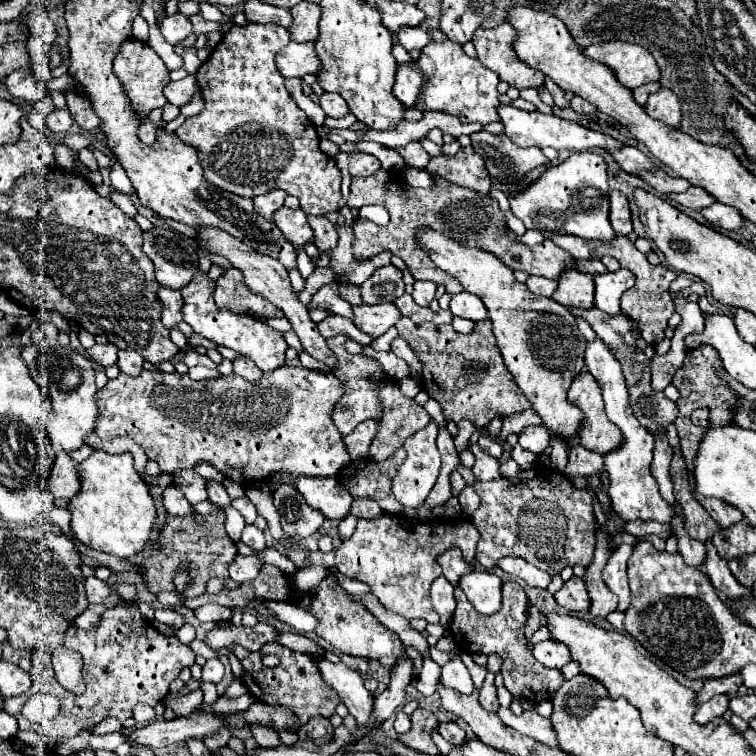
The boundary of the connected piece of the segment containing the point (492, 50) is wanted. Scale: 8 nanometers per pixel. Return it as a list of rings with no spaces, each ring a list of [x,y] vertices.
[[[500,24],[496,28],[478,28],[472,42],[482,66],[494,70],[502,82],[508,82],[518,90],[540,88],[544,84],[544,74],[518,60],[512,48],[514,38],[514,28],[510,24]]]

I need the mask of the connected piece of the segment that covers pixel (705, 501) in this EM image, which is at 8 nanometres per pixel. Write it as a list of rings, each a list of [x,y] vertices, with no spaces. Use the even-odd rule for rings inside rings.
[[[694,494],[694,496],[706,508],[706,512],[720,524],[720,528],[726,528],[726,526],[742,520],[742,512],[738,512],[738,508],[726,504],[724,500],[710,500],[710,498],[704,498],[700,494]]]

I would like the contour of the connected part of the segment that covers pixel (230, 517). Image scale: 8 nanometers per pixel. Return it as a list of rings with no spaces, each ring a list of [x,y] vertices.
[[[232,506],[226,508],[226,534],[230,536],[230,540],[236,544],[240,540],[240,534],[244,530],[246,522],[242,518],[242,514],[238,510],[234,510]]]

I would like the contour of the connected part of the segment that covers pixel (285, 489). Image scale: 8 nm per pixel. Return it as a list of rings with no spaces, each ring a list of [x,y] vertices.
[[[282,484],[274,492],[274,506],[280,514],[282,530],[292,538],[306,538],[320,530],[324,518],[318,510],[310,508],[294,486]]]

